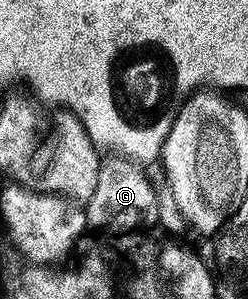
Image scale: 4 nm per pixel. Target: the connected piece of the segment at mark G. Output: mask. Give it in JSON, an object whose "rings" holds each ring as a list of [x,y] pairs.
{"rings":[[[109,156],[97,167],[97,179],[83,209],[90,227],[114,226],[124,232],[137,232],[140,226],[157,226],[157,190],[139,167],[125,156]]]}

